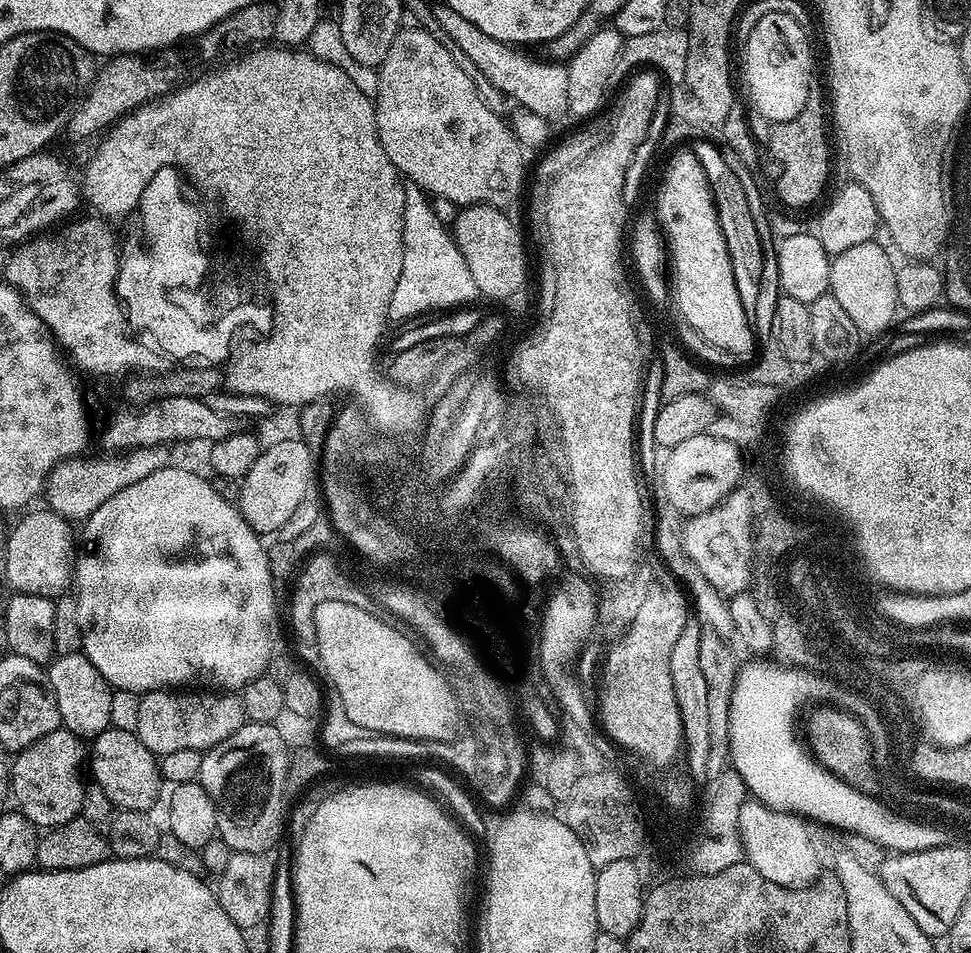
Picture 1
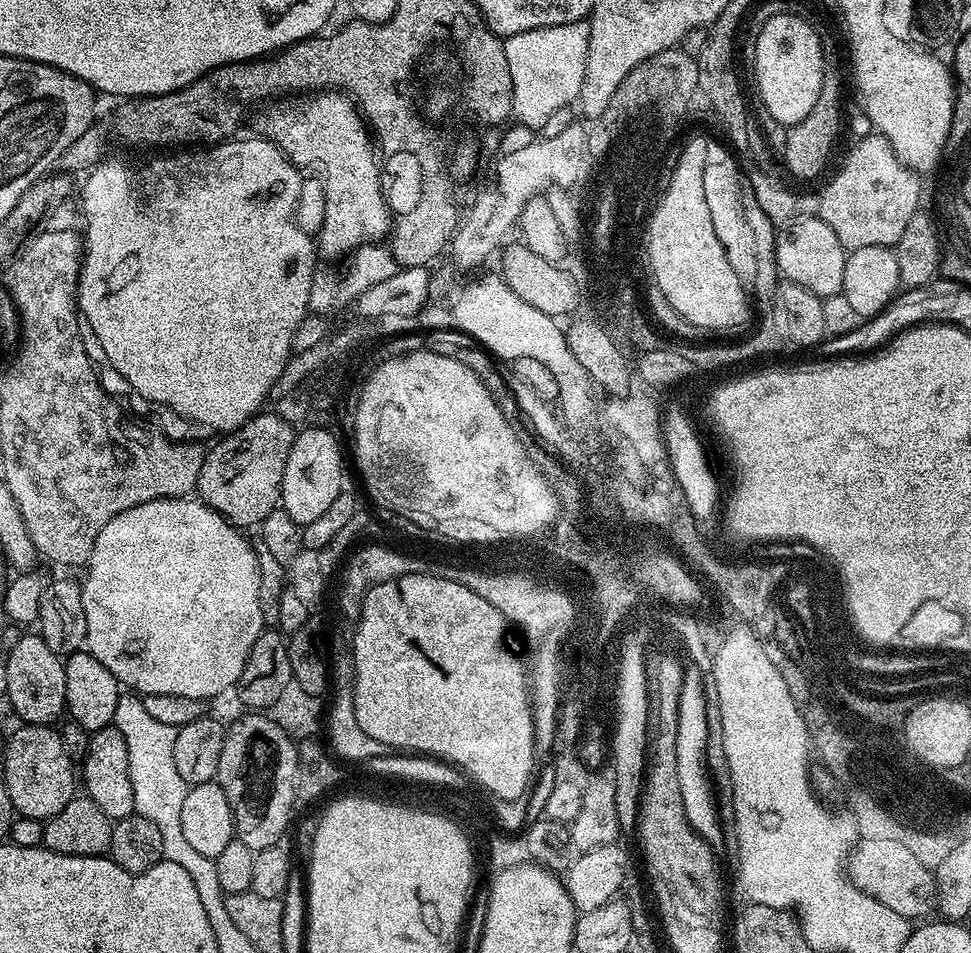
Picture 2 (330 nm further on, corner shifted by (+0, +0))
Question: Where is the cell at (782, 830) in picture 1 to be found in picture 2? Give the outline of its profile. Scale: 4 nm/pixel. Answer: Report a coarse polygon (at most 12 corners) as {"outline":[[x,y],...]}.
{"outline":[[897,842],[857,843],[849,880],[915,920],[936,877]]}

